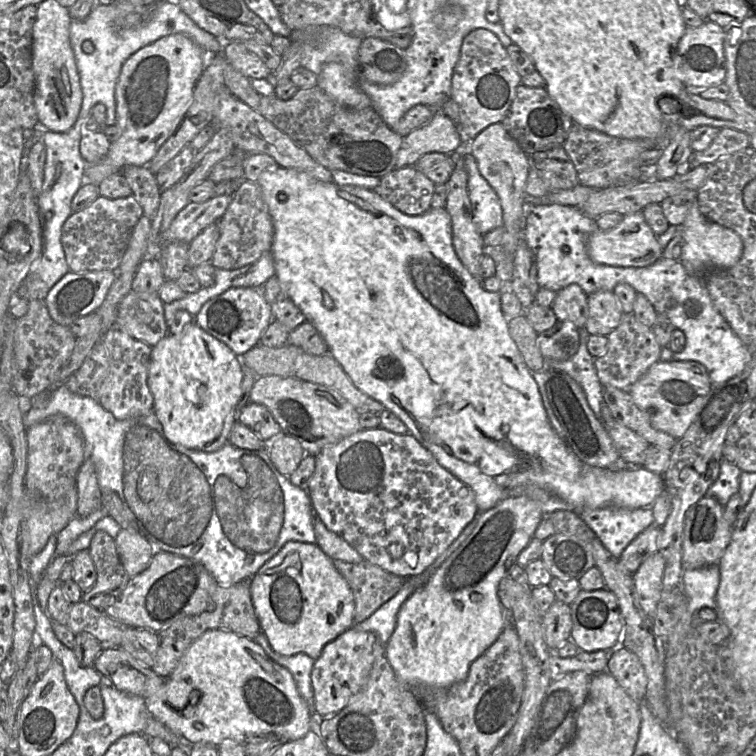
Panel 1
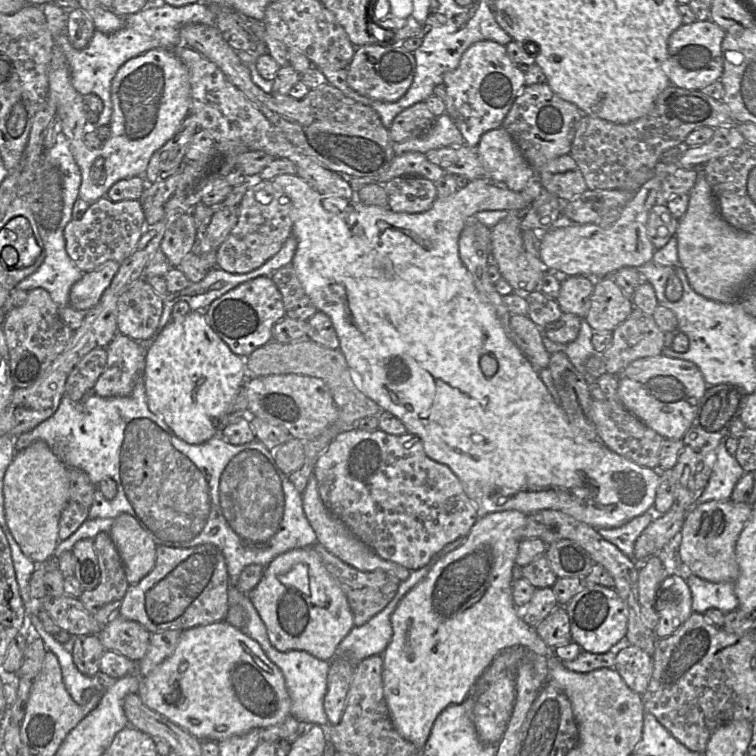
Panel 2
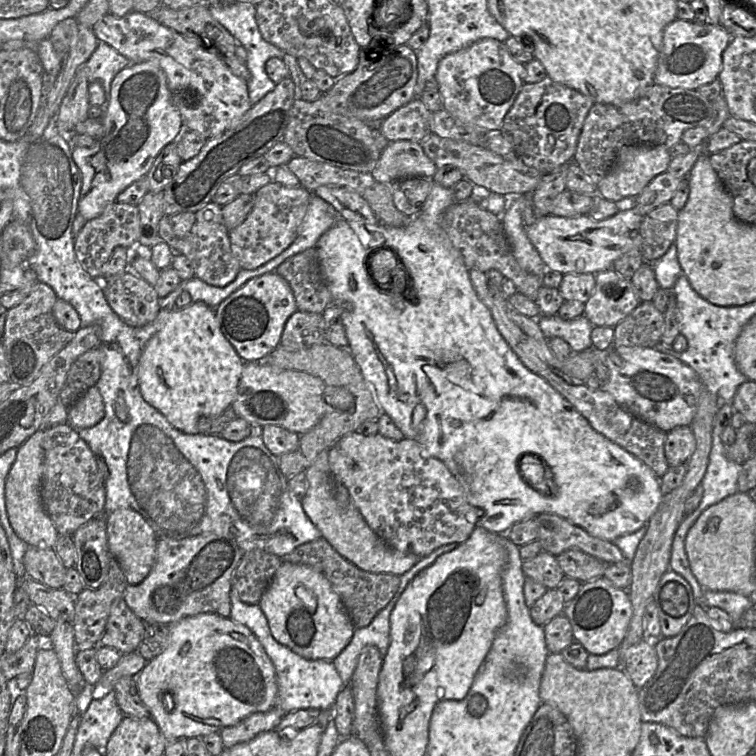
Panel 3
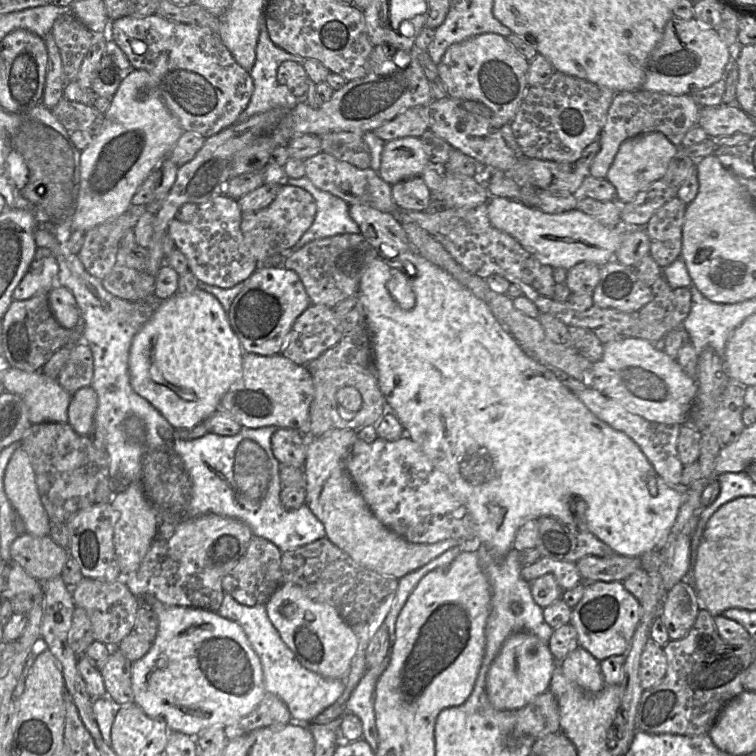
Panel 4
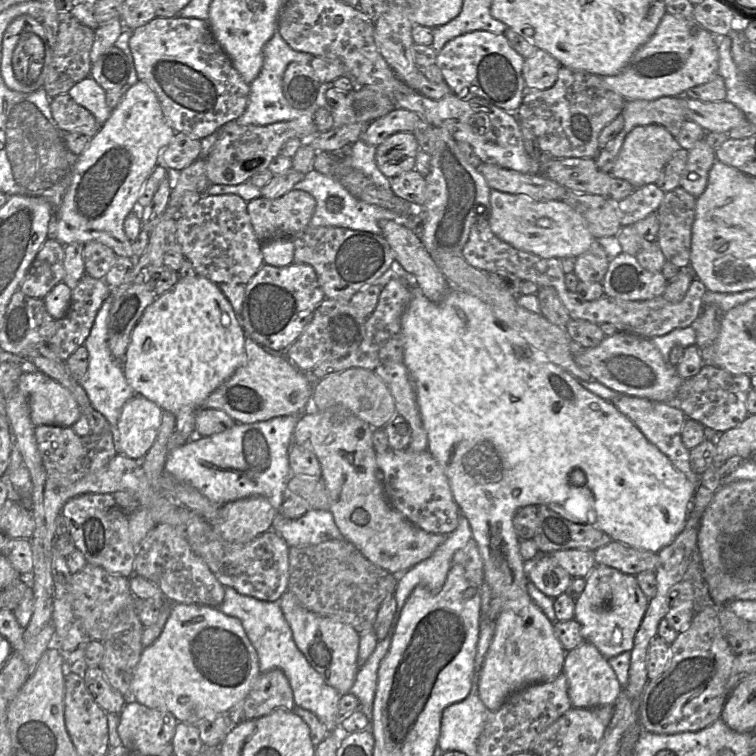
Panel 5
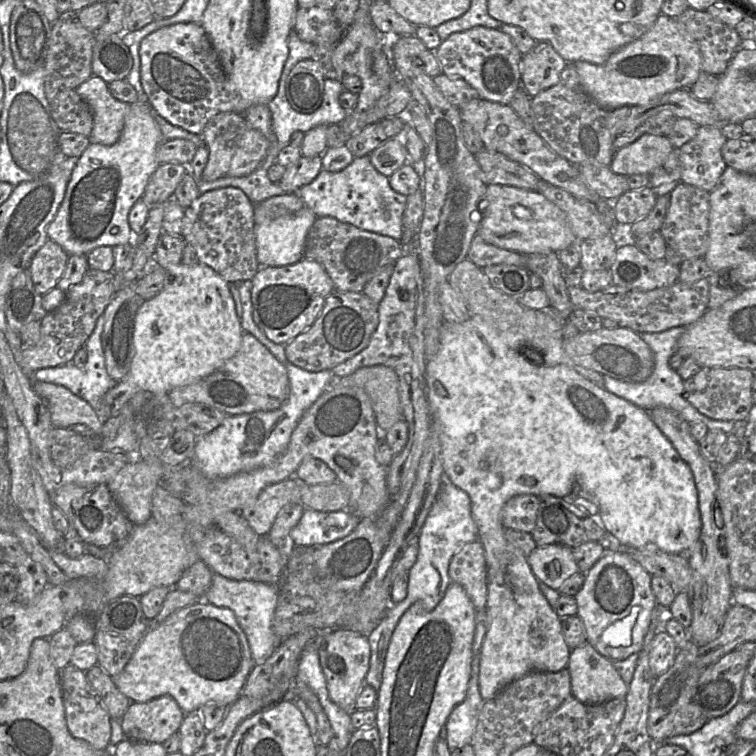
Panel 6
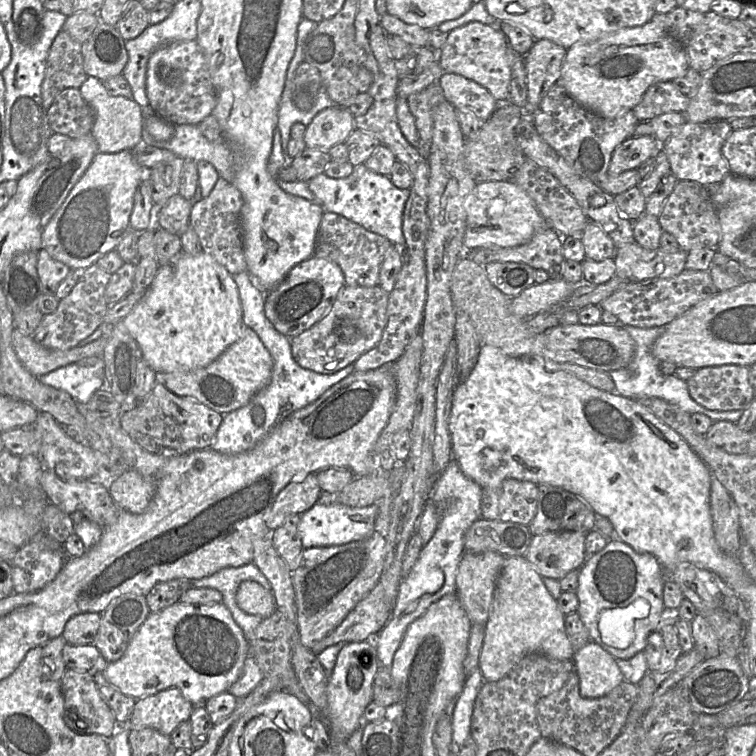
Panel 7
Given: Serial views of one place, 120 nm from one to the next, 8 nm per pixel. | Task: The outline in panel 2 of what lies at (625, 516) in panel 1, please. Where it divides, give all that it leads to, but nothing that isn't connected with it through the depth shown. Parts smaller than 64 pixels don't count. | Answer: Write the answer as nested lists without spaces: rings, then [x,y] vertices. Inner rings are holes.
[[[648,511],[620,527],[600,528],[597,531],[606,541],[615,545],[624,555],[632,559],[637,538],[654,518],[655,513]]]

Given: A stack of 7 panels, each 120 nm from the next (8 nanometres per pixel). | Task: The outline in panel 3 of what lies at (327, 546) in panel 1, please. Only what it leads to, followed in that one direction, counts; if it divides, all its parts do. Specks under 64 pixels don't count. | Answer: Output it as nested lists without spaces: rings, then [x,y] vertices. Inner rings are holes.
[[[329,449],[323,450],[305,470],[307,491],[301,499],[309,519],[321,532],[321,537],[345,559],[358,568],[371,573],[401,576],[422,557],[398,551],[386,544],[367,524],[360,511],[352,504],[347,489],[336,483],[329,466]]]

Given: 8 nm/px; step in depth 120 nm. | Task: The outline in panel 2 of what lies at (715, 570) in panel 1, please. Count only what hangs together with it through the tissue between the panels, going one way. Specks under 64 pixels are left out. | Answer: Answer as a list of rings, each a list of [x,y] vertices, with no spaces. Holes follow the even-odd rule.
[[[691,574],[687,578],[686,583],[691,591],[692,612],[704,614],[708,609],[716,608],[722,611],[724,614],[726,614],[738,609],[739,602],[734,592],[734,583],[731,582],[713,583],[701,579],[693,574]]]

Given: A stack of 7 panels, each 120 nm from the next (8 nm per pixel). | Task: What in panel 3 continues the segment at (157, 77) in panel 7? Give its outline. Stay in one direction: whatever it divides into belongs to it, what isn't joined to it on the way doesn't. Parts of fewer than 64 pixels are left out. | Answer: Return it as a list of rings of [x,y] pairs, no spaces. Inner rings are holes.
[[[132,11],[116,17],[108,13],[92,30],[97,41],[105,42],[131,63],[149,61],[158,64],[165,73],[184,130],[197,132],[206,139],[218,136],[252,107],[247,81],[234,75],[217,55],[206,51],[196,40],[169,29],[151,15]]]

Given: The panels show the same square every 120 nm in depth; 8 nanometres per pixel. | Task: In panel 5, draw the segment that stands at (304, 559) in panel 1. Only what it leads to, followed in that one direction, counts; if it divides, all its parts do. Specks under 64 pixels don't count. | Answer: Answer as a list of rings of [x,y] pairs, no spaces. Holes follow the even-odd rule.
[[[286,591],[279,600],[280,607],[288,622],[295,644],[310,665],[322,675],[326,683],[340,695],[351,693],[358,671],[358,652],[361,635],[350,625],[334,618],[321,616],[303,607],[296,596]]]

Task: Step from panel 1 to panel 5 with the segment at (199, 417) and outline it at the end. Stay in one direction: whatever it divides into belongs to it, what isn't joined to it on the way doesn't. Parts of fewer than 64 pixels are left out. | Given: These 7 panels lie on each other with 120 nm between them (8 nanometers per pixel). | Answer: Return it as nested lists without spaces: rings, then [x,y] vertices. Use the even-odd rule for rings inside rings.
[[[196,275],[179,278],[168,292],[158,296],[143,312],[134,327],[123,362],[125,378],[136,395],[156,403],[176,417],[176,431],[185,438],[195,437],[196,413],[207,397],[223,385],[246,362],[246,334],[239,317],[217,283]]]

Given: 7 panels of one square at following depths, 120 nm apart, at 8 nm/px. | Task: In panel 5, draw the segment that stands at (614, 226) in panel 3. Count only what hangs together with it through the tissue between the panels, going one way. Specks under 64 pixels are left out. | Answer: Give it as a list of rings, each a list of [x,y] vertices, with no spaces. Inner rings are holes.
[[[493,189],[488,223],[494,235],[502,241],[541,258],[576,258],[597,241],[590,233],[585,218],[564,201],[537,201],[523,194]]]

